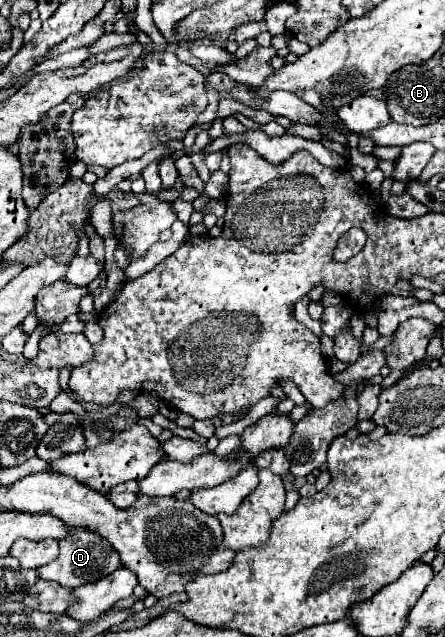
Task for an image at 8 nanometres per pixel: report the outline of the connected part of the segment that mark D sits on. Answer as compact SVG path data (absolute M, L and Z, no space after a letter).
M72 529L70 535L60 539L58 559L54 559L52 563L40 567L38 575L46 581L56 581L64 587L74 589L74 587L80 587L84 583L98 581L98 579L110 575L120 565L122 563L120 563L118 553L114 553L114 549L110 549L110 545L106 545L106 541L102 541L102 537L94 537L92 533L84 533L84 529Z

